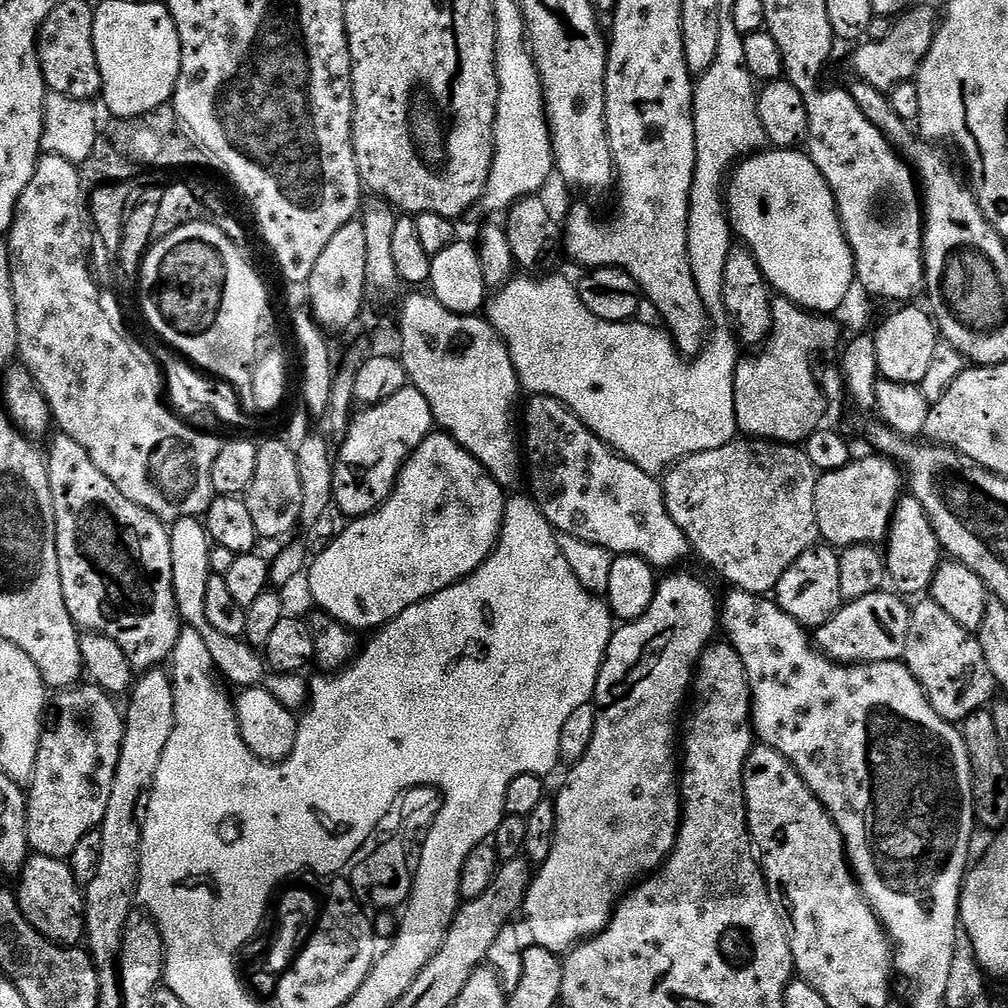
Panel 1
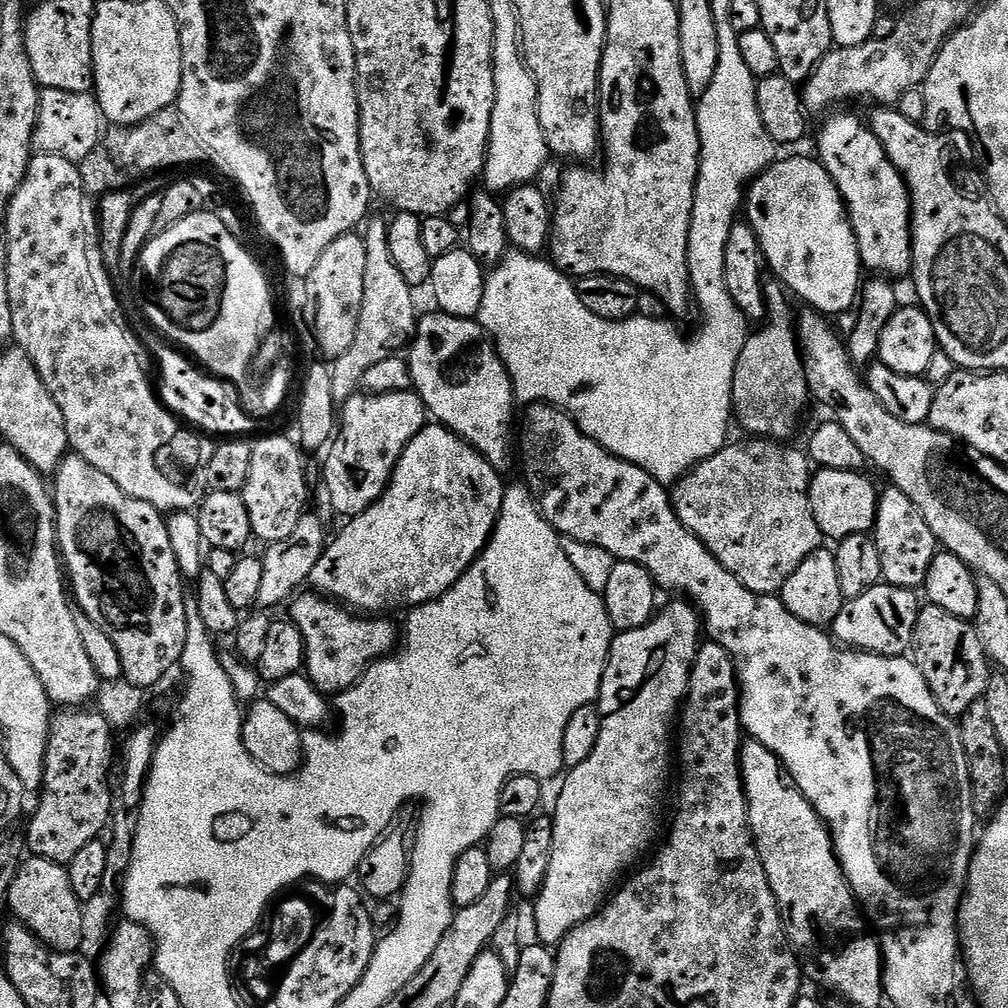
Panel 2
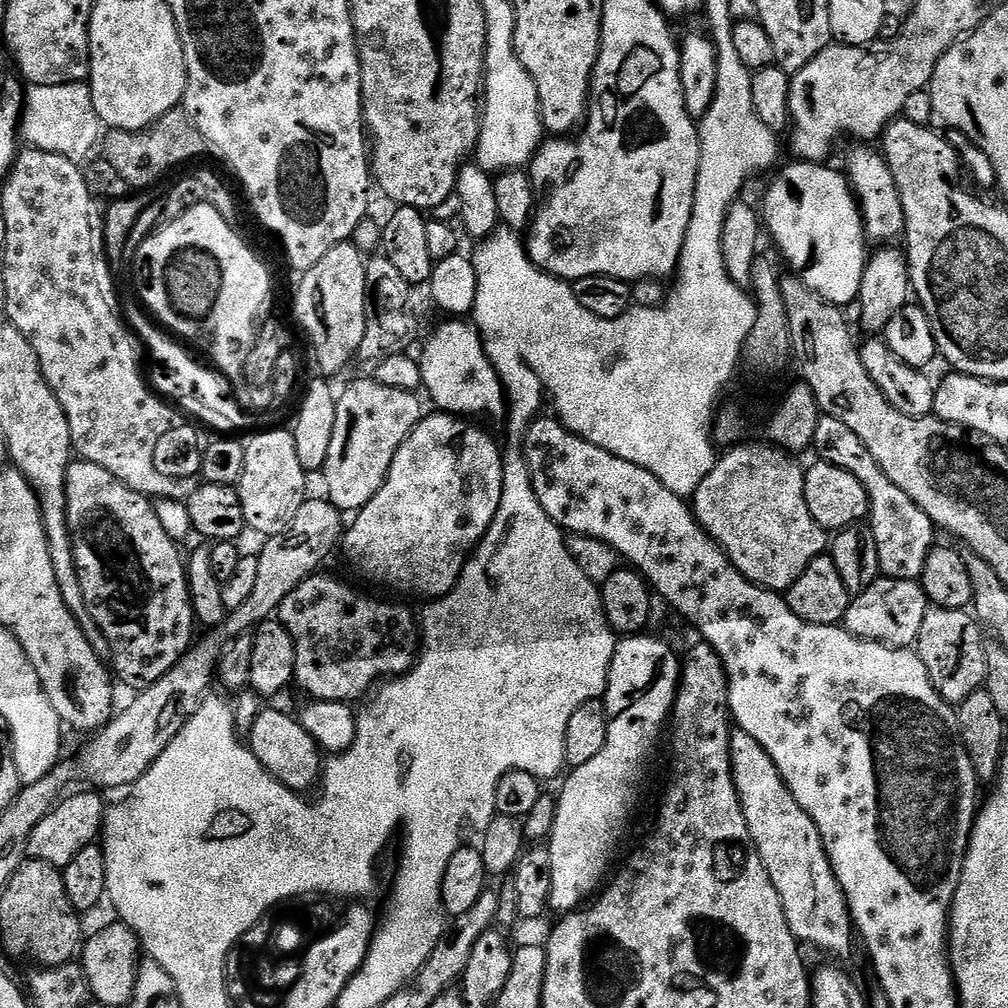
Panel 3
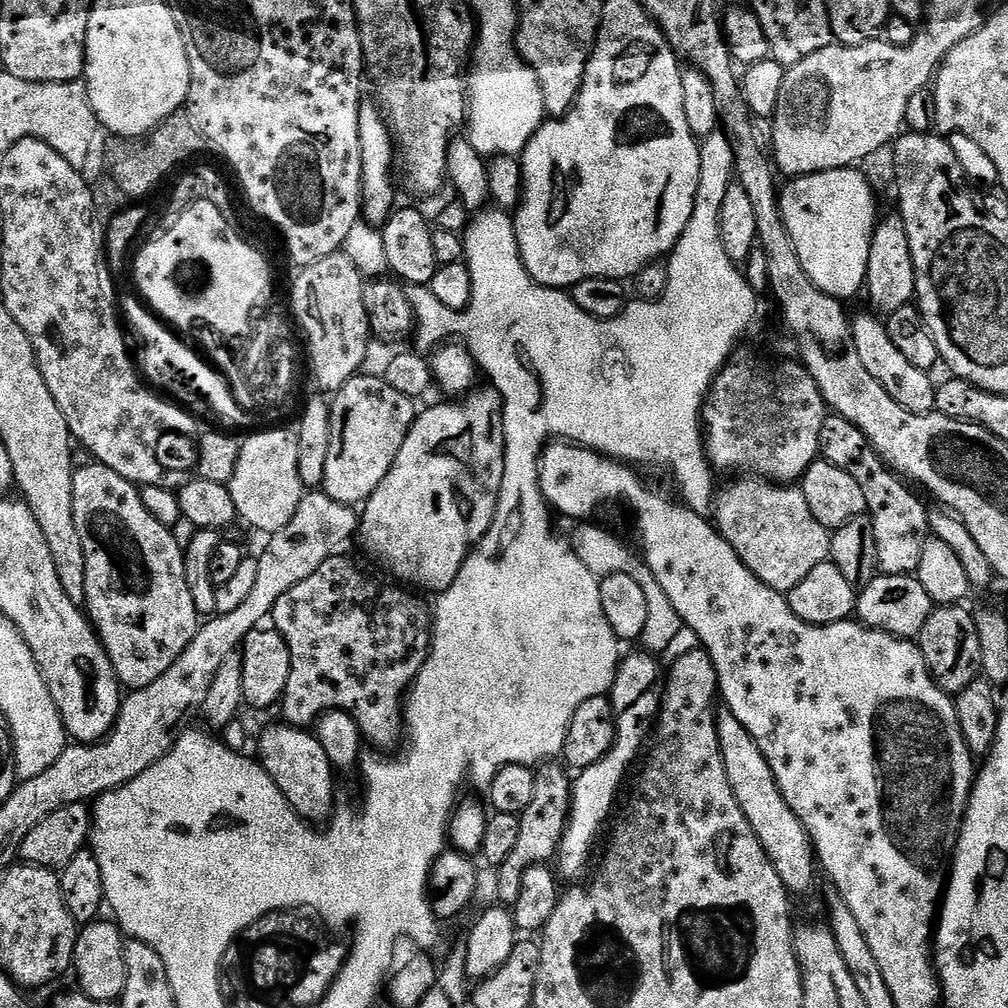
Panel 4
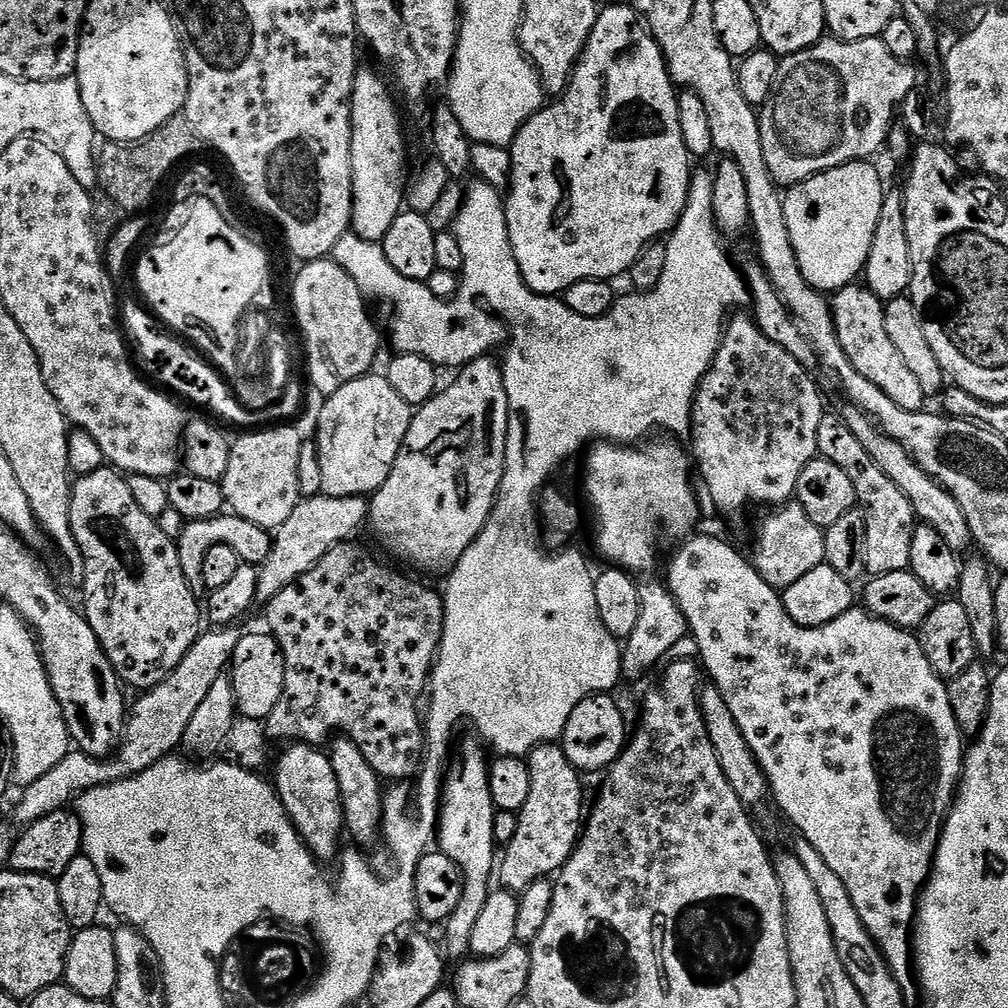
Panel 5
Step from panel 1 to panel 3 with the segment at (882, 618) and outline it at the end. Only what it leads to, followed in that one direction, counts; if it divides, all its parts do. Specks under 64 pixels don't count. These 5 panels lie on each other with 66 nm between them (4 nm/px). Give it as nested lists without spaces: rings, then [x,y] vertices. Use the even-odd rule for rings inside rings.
[[[881,578],[849,603],[842,624],[850,634],[863,640],[873,640],[891,648],[912,648],[922,630],[922,618],[926,618],[929,607],[923,584],[914,580]]]

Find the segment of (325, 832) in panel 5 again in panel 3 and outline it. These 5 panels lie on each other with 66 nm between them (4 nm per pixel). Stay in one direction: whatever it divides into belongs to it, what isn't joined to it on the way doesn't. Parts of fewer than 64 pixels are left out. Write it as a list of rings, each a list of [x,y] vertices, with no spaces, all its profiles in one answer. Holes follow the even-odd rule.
[[[276,708],[261,711],[246,736],[246,744],[252,749],[254,758],[258,758],[258,762],[262,762],[264,769],[282,782],[282,786],[301,794],[307,793],[307,788],[317,787],[322,775],[322,751],[295,715],[287,716]]]

